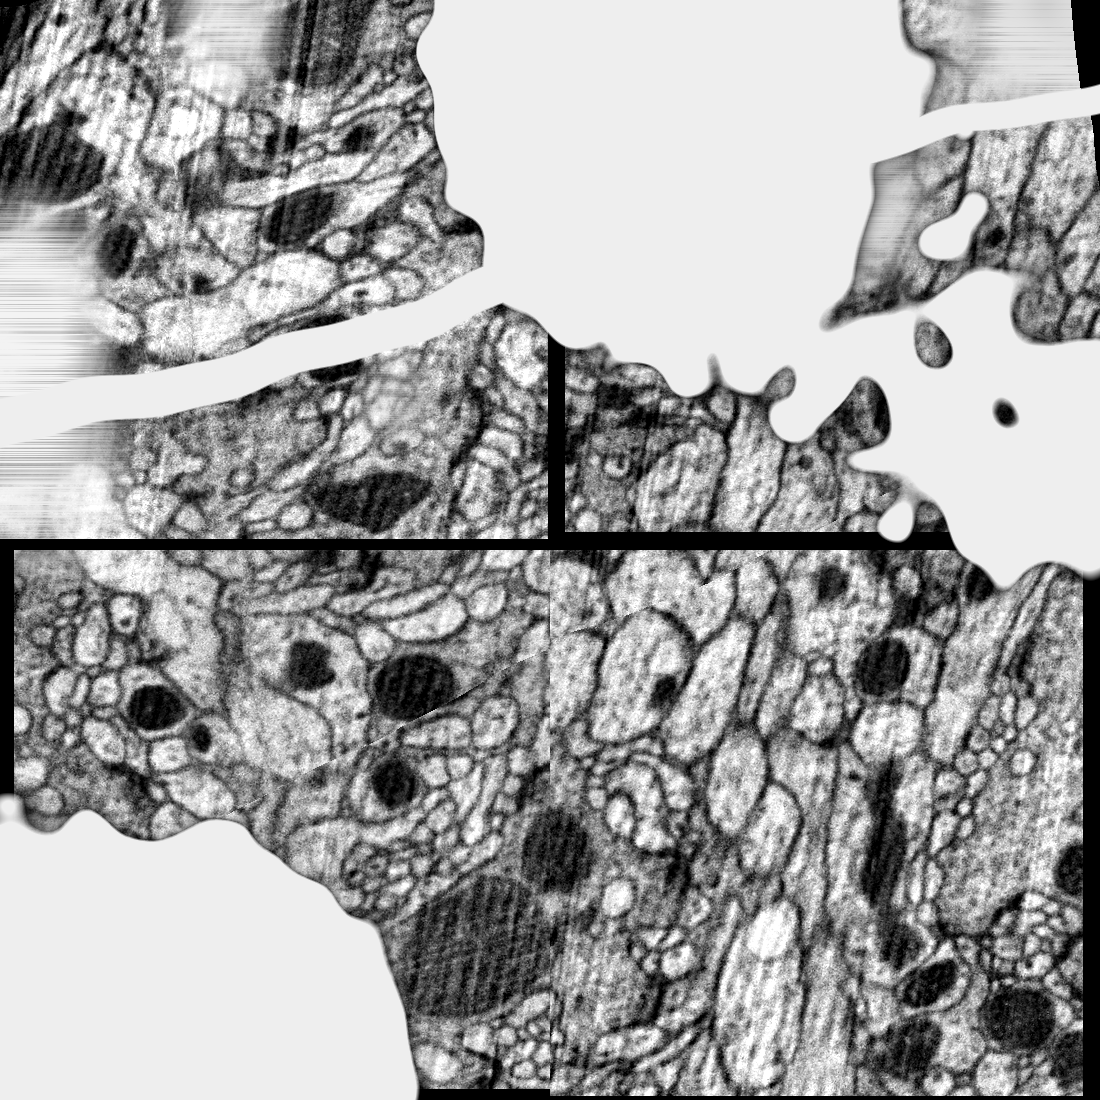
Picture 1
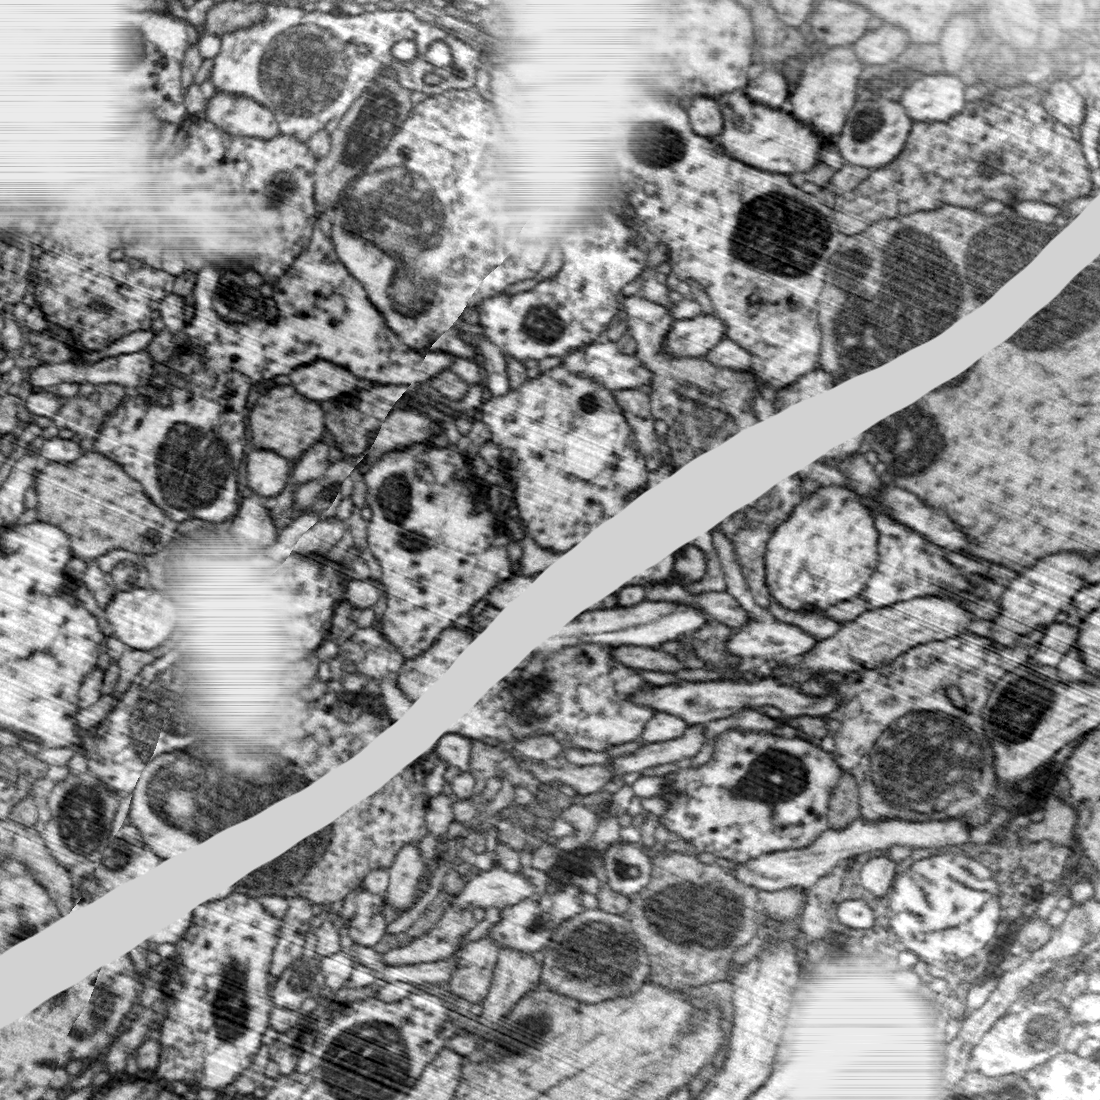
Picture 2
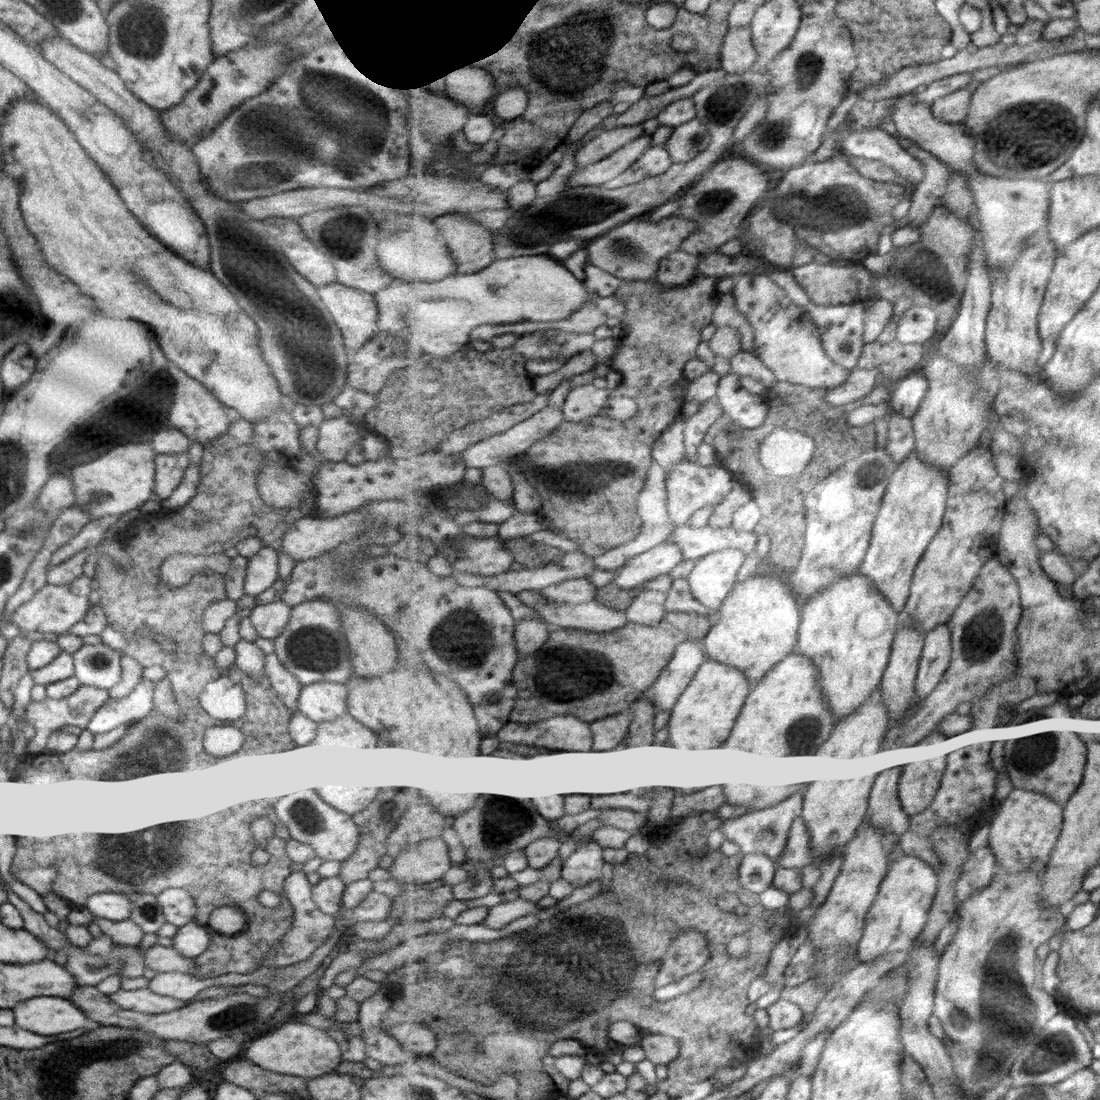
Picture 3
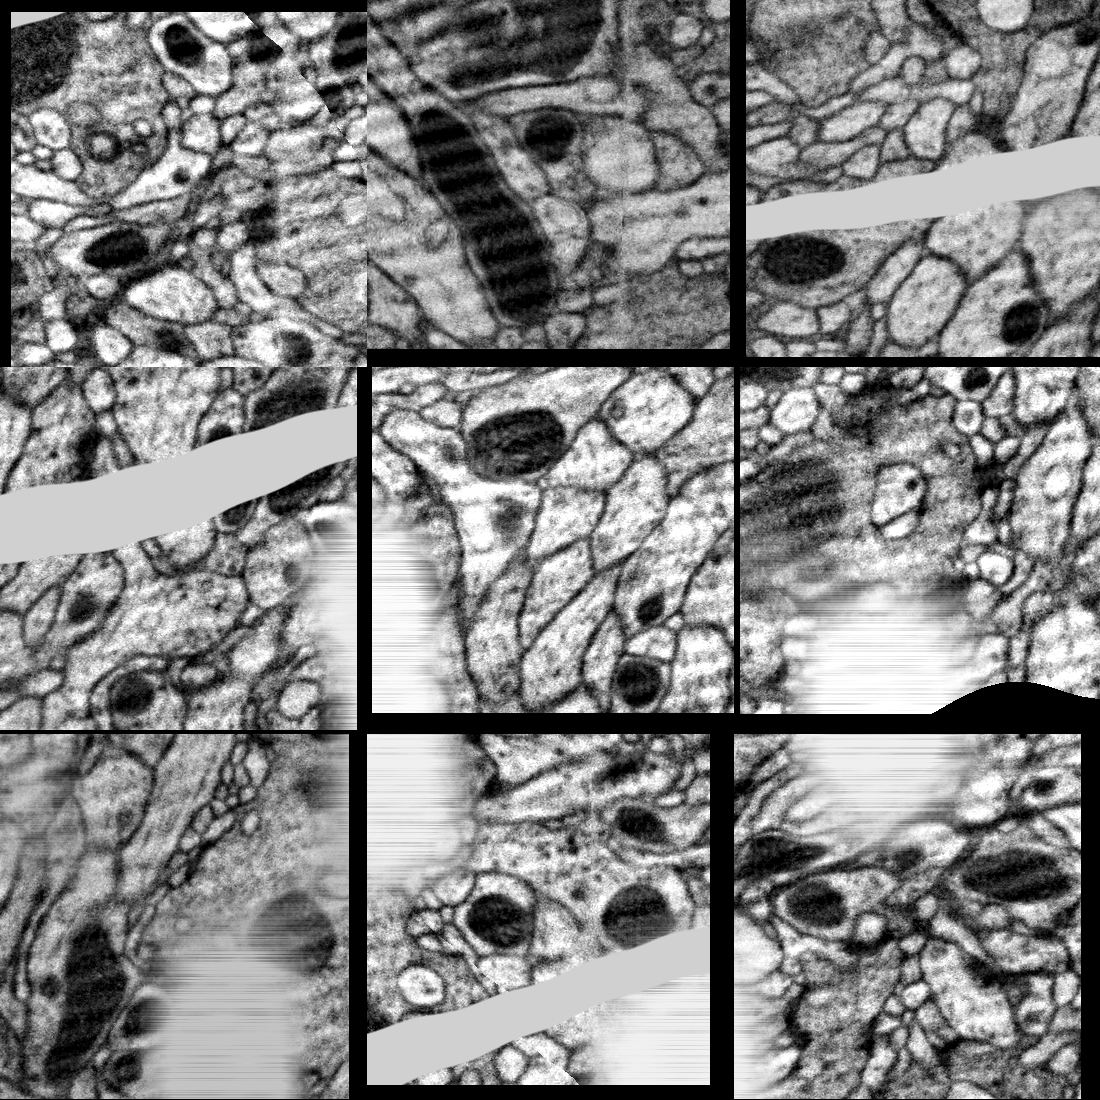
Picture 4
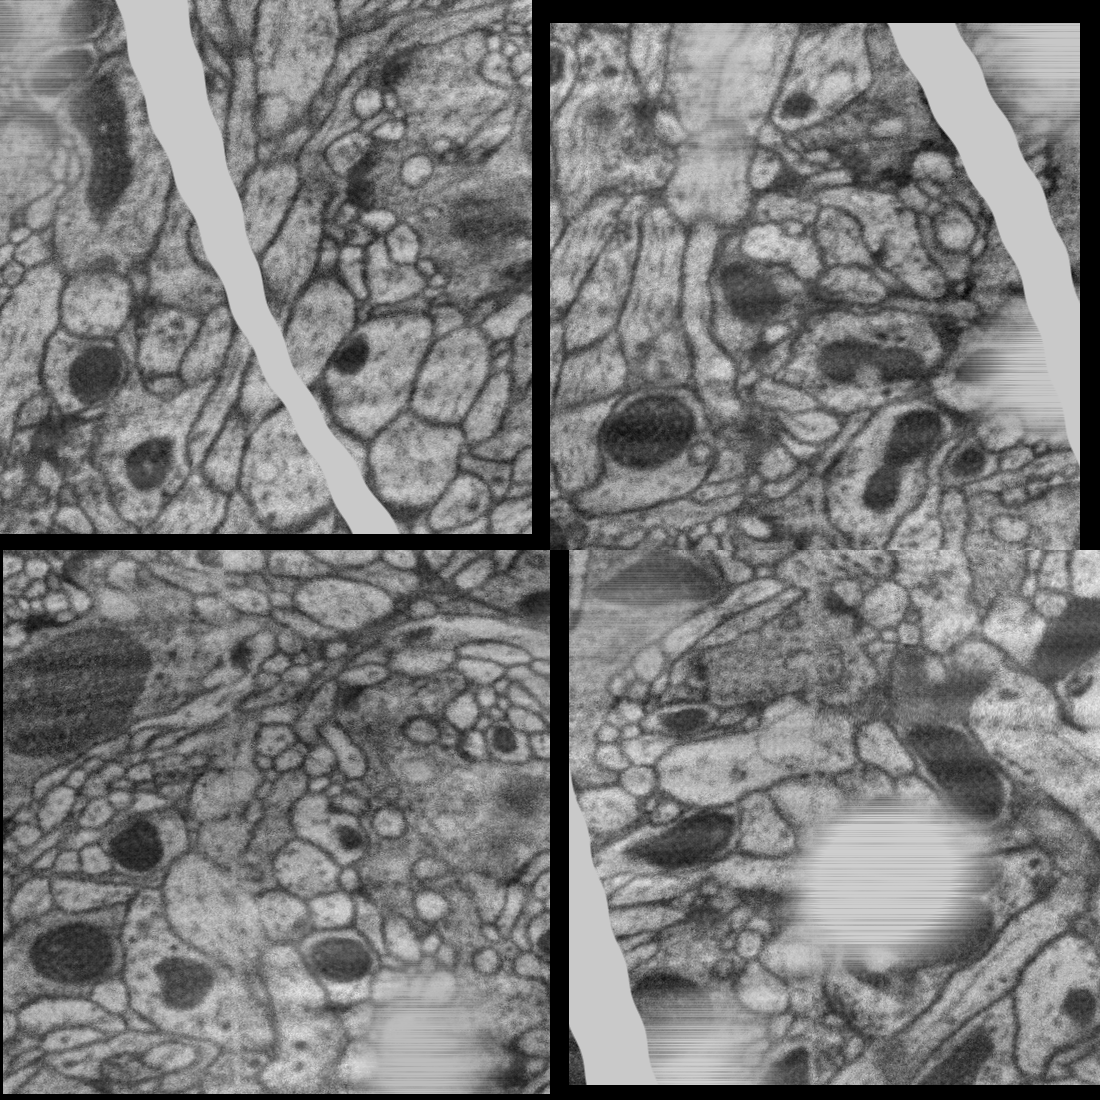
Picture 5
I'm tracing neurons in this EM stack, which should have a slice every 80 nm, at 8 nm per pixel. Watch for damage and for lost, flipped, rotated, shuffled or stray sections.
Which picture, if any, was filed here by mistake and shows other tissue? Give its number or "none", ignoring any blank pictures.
2

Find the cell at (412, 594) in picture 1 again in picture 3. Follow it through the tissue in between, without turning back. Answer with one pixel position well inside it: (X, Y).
(583, 590)

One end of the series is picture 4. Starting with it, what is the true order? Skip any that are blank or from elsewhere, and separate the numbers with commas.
4, 3, 5, 1

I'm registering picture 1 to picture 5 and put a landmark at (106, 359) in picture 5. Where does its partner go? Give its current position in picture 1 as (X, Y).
(873, 686)

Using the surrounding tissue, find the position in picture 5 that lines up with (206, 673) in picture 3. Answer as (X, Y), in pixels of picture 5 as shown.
(447, 933)

